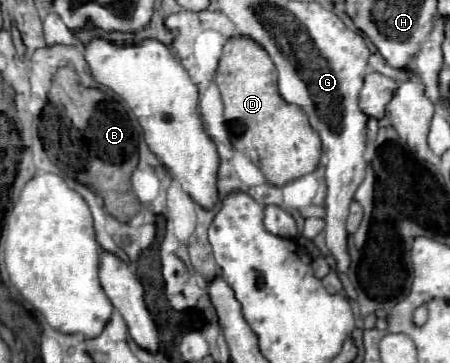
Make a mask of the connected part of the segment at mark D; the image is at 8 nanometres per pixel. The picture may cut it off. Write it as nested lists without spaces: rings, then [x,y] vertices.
[[[247,37],[229,39],[223,47],[215,83],[223,97],[225,121],[231,131],[231,141],[233,141],[235,149],[239,149],[243,155],[247,155],[263,171],[265,179],[271,185],[285,185],[293,179],[299,179],[299,177],[315,171],[315,167],[319,165],[319,159],[321,159],[319,135],[315,133],[315,129],[311,129],[303,109],[283,101],[283,97],[279,95],[277,85],[275,85],[275,65],[273,65],[271,57],[267,57],[267,51],[261,45],[255,45],[255,41],[251,41]]]

